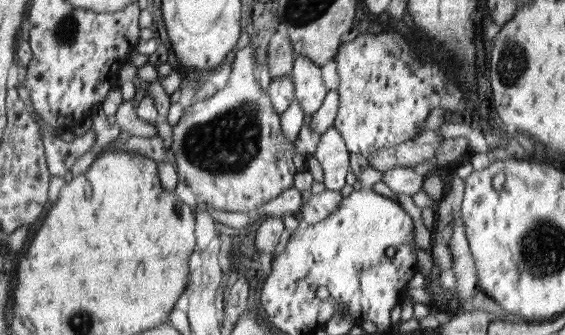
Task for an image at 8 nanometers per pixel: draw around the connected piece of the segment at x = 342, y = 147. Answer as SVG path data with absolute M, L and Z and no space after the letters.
M332 126L321 134L316 152L312 155L319 160L324 171L326 189L340 191L344 188L348 174L350 152L344 137Z

